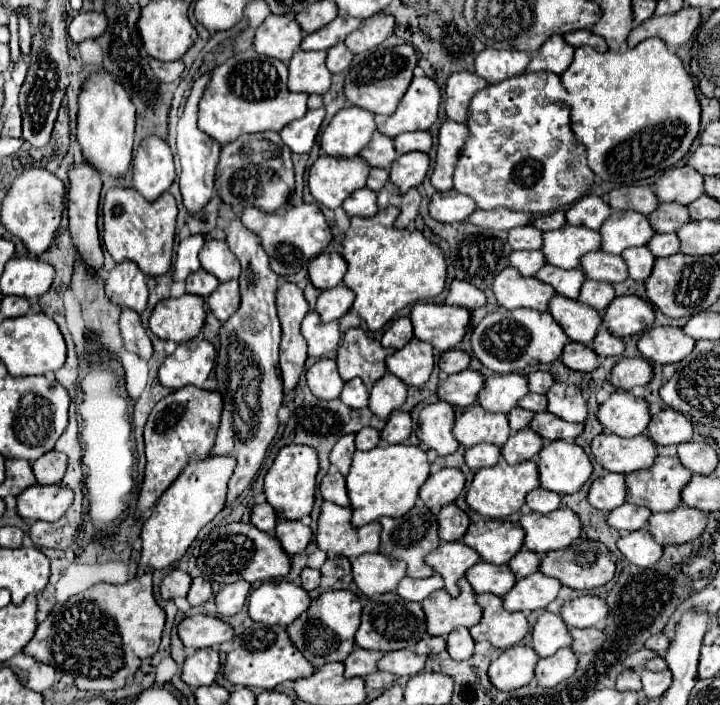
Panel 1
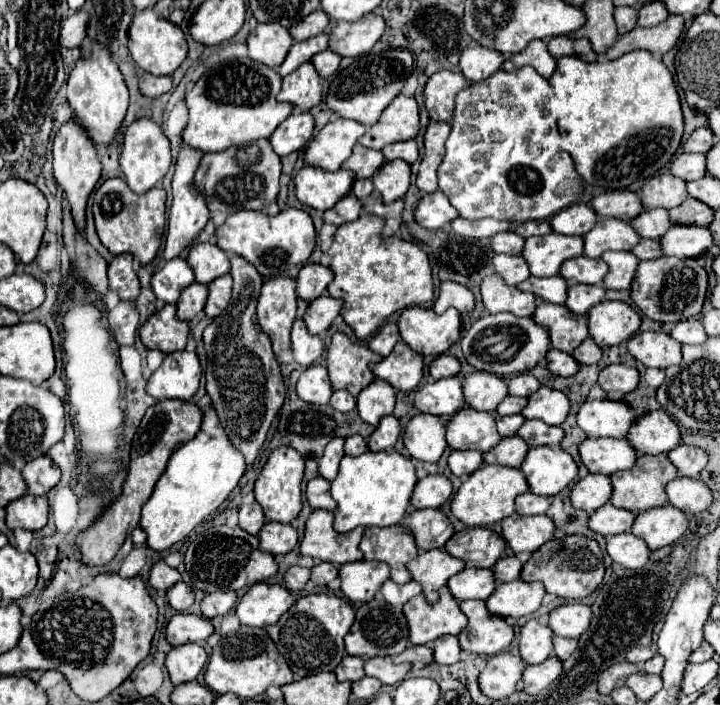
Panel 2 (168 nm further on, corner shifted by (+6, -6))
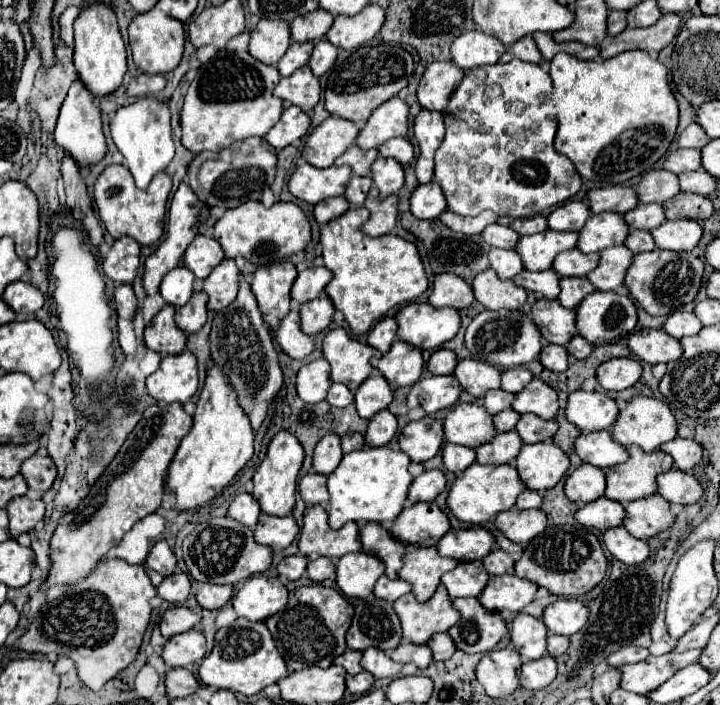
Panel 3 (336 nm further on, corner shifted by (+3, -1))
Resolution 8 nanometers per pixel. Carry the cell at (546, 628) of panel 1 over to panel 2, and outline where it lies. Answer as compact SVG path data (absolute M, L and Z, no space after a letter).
M528 620L520 630L520 656L526 664L540 664L544 662L552 652L554 632L550 626L540 624L538 620Z

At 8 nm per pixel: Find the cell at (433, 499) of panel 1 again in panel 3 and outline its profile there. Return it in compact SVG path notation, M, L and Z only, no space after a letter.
M431 469L431 471L423 471L419 477L413 479L411 487L409 487L409 503L417 503L417 501L433 501L443 489L445 489L445 473L439 469Z

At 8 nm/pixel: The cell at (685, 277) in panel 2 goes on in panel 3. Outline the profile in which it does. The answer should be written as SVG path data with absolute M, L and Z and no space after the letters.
M653 249L649 253L637 253L633 257L625 273L625 287L649 315L669 315L695 299L701 287L701 277L703 261L693 253Z

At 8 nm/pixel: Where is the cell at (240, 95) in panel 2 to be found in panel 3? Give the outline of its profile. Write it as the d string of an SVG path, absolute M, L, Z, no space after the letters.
M219 51L215 59L197 69L195 79L189 83L185 103L181 109L181 143L185 149L221 151L235 141L259 135L263 137L283 113L283 101L273 97L273 89L281 75L249 53Z

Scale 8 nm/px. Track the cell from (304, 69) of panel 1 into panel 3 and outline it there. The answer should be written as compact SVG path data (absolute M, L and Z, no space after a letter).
M303 65L293 75L283 77L279 81L279 85L275 87L275 97L289 101L291 105L297 105L307 113L319 103L319 97L321 97L319 79L311 73L307 65Z

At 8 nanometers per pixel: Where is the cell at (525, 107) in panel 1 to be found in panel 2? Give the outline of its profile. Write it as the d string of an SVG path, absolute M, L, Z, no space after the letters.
M532 66L514 72L500 70L486 80L470 84L470 88L456 96L452 132L446 140L446 156L438 168L438 184L462 218L496 218L508 222L548 220L562 208L578 202L584 192L584 178L576 172L570 154L560 148L560 132L556 114L550 108L550 96L554 92L548 80Z

